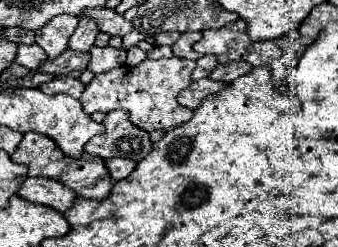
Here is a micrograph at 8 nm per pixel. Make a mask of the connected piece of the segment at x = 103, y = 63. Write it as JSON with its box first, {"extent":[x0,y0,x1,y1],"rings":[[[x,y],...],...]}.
{"extent":[87,46,127,74],"rings":[[[93,46],[89,50],[89,54],[91,54],[91,60],[87,64],[87,70],[93,74],[101,74],[101,72],[107,72],[111,68],[119,68],[125,64],[125,58],[127,58],[125,50],[111,48],[111,46],[105,46],[105,48]]]}

